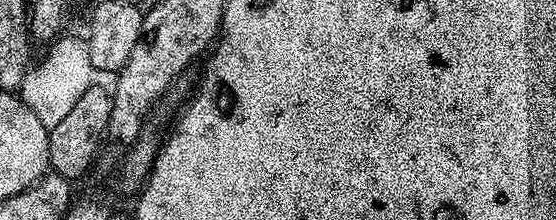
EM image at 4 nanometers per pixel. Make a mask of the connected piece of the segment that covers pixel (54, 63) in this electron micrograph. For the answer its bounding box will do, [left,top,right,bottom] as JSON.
[17,35,97,130]

